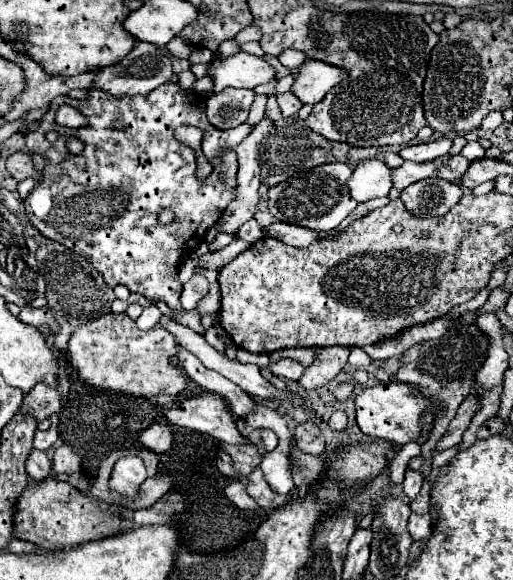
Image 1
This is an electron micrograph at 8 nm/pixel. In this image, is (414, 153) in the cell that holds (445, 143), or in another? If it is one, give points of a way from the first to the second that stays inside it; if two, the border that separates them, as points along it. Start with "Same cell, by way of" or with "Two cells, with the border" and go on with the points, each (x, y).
Same cell, by way of (422, 151)

